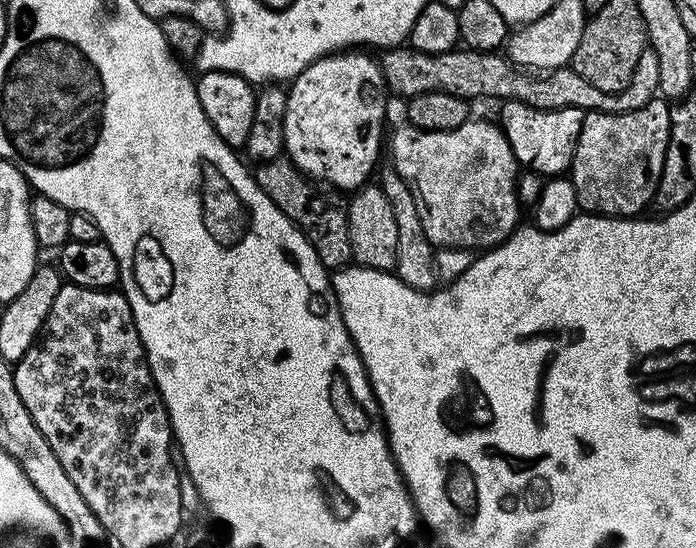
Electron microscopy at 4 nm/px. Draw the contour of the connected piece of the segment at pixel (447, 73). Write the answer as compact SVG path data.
M411 46L387 49L379 57L384 71L384 83L389 93L397 92L403 98L411 98L427 92L449 92L465 102L473 102L479 96L493 96L496 102L517 100L535 108L581 108L583 112L633 112L646 106L657 95L658 62L656 54L645 50L638 58L634 78L622 90L607 92L598 90L594 82L586 82L570 66L551 69L547 74L533 74L529 69L512 63L507 55L496 52L475 52L473 48L451 52L417 52Z

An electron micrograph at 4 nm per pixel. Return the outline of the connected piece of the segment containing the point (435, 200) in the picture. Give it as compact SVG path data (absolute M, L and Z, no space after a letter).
M469 118L462 126L451 128L449 132L422 132L413 124L401 124L401 128L390 132L390 164L414 189L421 210L422 230L426 230L426 238L433 246L437 249L487 250L508 239L521 223L522 205L517 192L518 165L514 150L504 136L504 129L476 118Z

